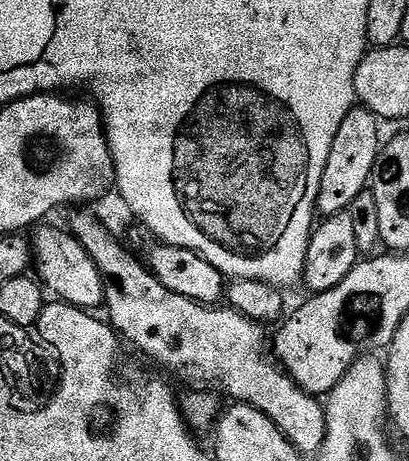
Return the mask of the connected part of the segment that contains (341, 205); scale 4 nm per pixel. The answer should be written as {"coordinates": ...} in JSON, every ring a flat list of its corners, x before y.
{"coordinates":[[362,105,352,107,345,121,341,121,341,129,337,129,337,137,333,137,333,149,329,149,329,161,325,161,325,173,321,173,321,189,315,202,320,216,346,212,353,201,357,201,359,194,368,190,381,146,379,126,379,116]]}

